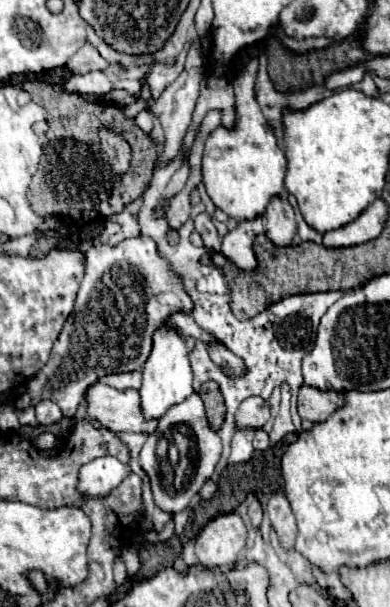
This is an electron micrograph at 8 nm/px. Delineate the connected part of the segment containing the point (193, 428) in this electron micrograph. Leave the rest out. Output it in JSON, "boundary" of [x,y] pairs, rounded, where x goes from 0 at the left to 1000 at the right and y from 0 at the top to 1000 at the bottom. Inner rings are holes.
{"boundary":[[[505,646],[490,649],[490,656],[479,656],[479,662],[464,662],[459,669],[444,669],[403,699],[403,708],[392,715],[377,718],[377,728],[367,731],[367,741],[356,748],[356,768],[377,778],[382,794],[387,794],[387,811],[392,811],[392,824],[397,834],[418,843],[433,847],[454,847],[469,843],[490,820],[515,807],[515,801],[541,787],[556,761],[567,755],[567,722],[556,718],[551,708],[536,705],[531,685],[526,685],[526,672],[521,662],[510,656]]]}

